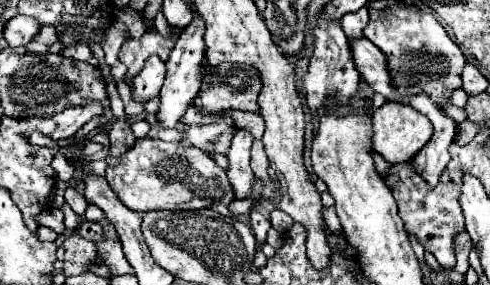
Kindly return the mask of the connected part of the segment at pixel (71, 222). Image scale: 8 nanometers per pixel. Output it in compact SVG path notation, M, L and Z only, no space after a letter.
M64 203L60 209L62 209L62 213L64 213L64 225L66 225L66 229L68 229L68 231L74 231L74 229L78 227L78 223L80 223L80 217L70 209L68 203Z

